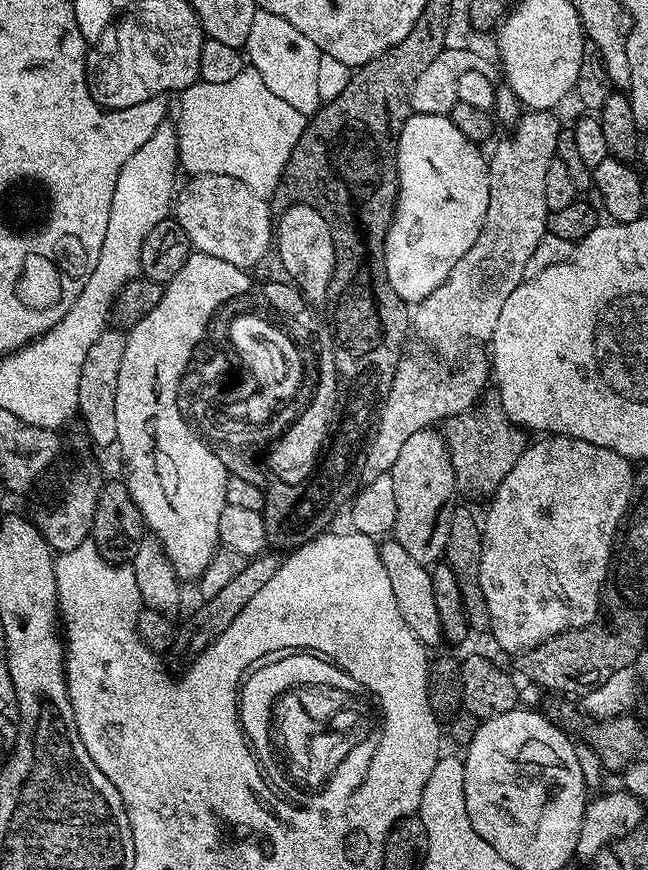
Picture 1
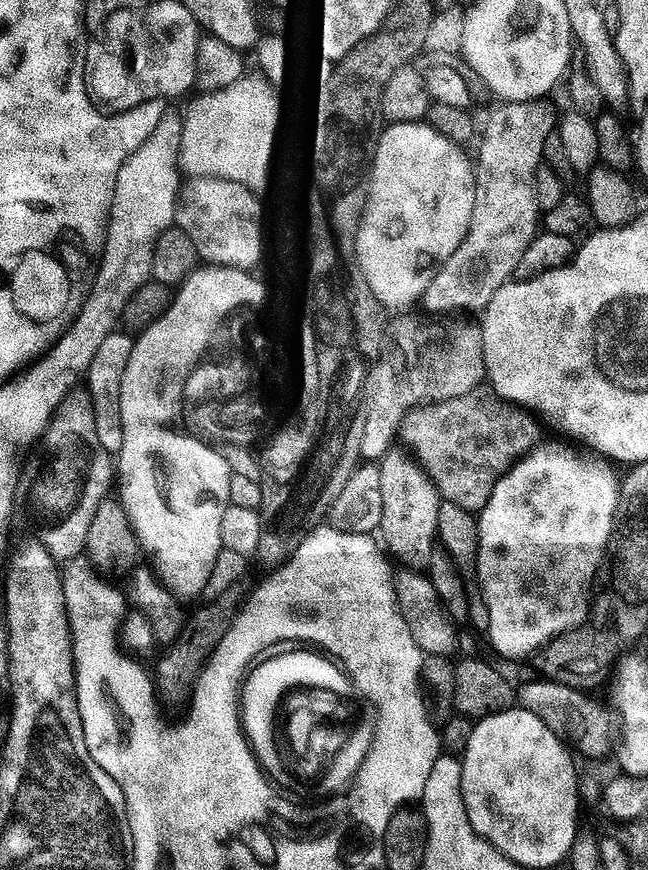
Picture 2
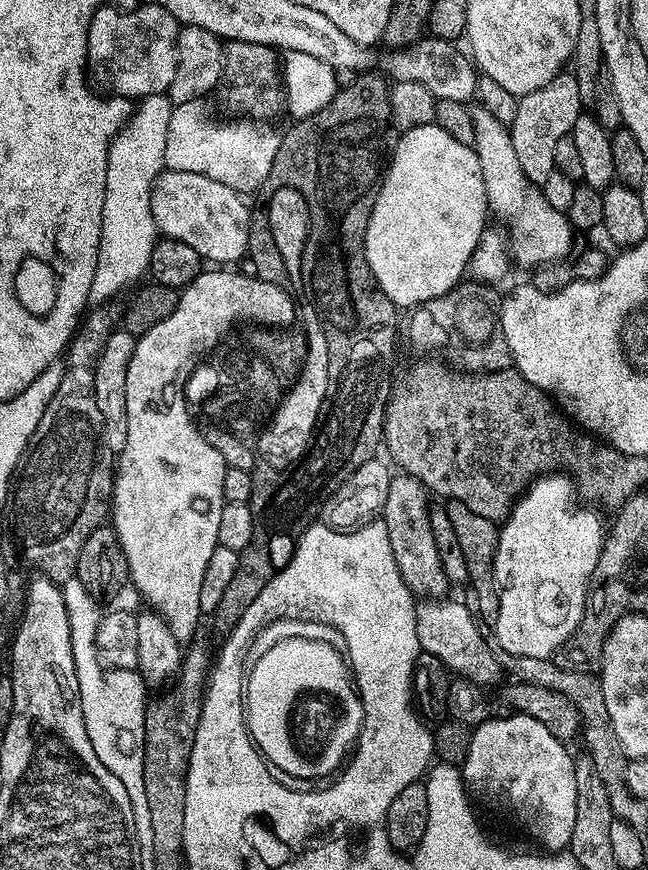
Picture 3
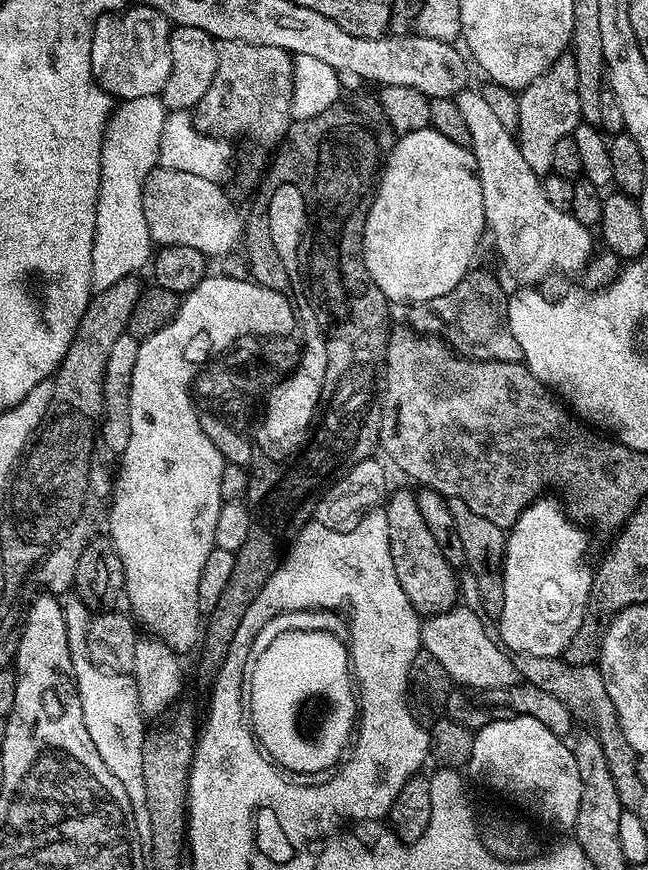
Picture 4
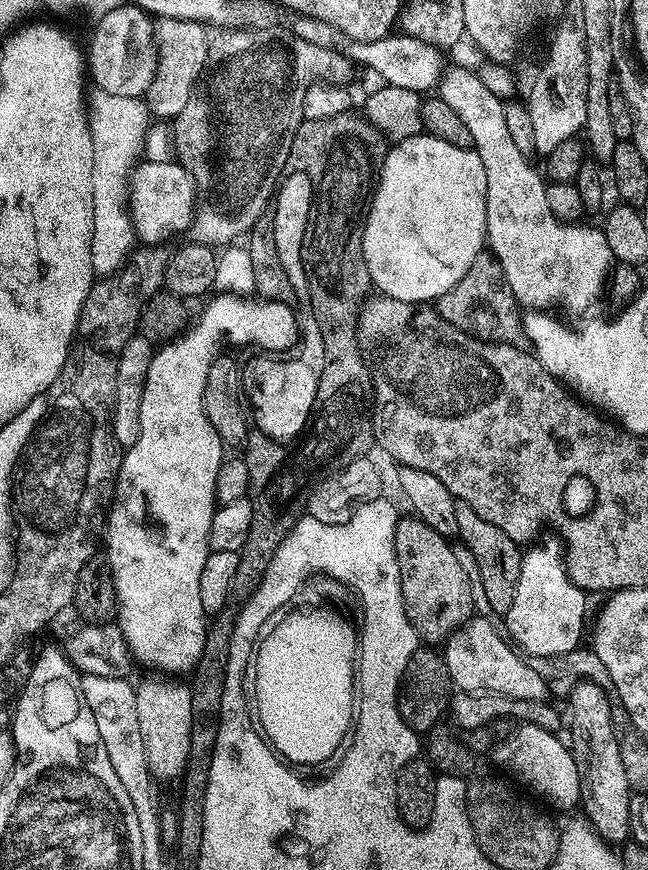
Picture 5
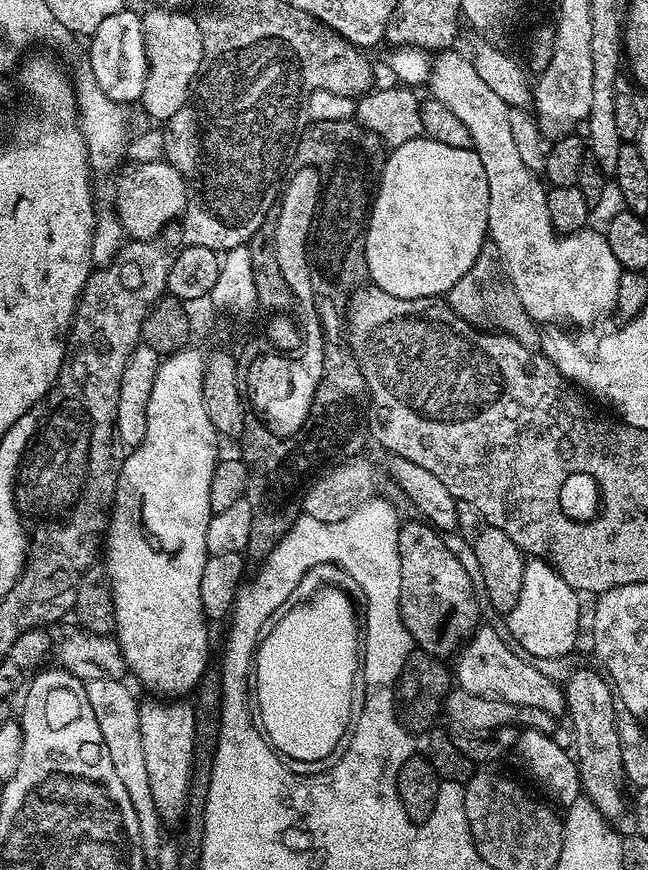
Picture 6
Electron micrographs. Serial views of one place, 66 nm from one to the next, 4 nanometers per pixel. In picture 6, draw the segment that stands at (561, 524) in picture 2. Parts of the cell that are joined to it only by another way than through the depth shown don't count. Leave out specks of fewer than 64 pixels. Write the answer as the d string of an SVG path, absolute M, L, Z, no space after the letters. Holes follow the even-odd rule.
M532 558L525 563L522 594L514 610L506 613L511 639L521 644L529 657L554 658L569 655L580 632L580 600L576 589L570 587L556 569L544 558Z

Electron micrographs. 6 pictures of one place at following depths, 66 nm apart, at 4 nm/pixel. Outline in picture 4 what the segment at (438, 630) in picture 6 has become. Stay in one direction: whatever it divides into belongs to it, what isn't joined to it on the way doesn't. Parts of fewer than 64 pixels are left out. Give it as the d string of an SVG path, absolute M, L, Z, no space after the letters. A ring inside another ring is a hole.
M404 488L395 492L396 489L386 500L390 558L394 558L394 574L398 574L398 582L402 590L406 590L417 612L421 614L447 612L457 603L457 573L452 565L446 562L442 550L438 550L438 542L434 542L434 534L430 534L430 529L422 518L422 510L418 510L416 492L412 490L407 492Z

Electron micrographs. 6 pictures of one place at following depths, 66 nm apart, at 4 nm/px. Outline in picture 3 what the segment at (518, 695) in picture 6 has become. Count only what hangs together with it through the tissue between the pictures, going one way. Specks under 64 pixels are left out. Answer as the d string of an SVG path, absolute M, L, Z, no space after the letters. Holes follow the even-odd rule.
M424 598L417 603L416 629L420 647L423 651L434 654L434 658L442 661L457 677L485 686L491 682L492 675L498 672L492 661L490 644L484 641L484 636L480 633L481 625L474 619L473 609L469 605L467 608L456 600L448 599Z

